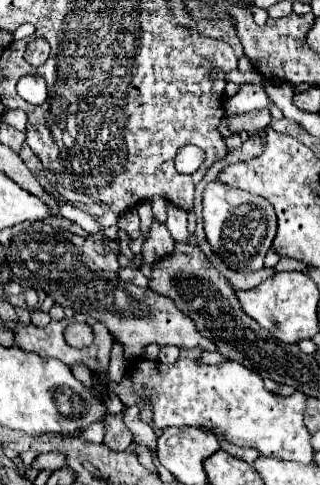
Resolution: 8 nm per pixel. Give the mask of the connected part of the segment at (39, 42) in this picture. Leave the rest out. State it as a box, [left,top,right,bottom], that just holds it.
[24,39,50,67]

